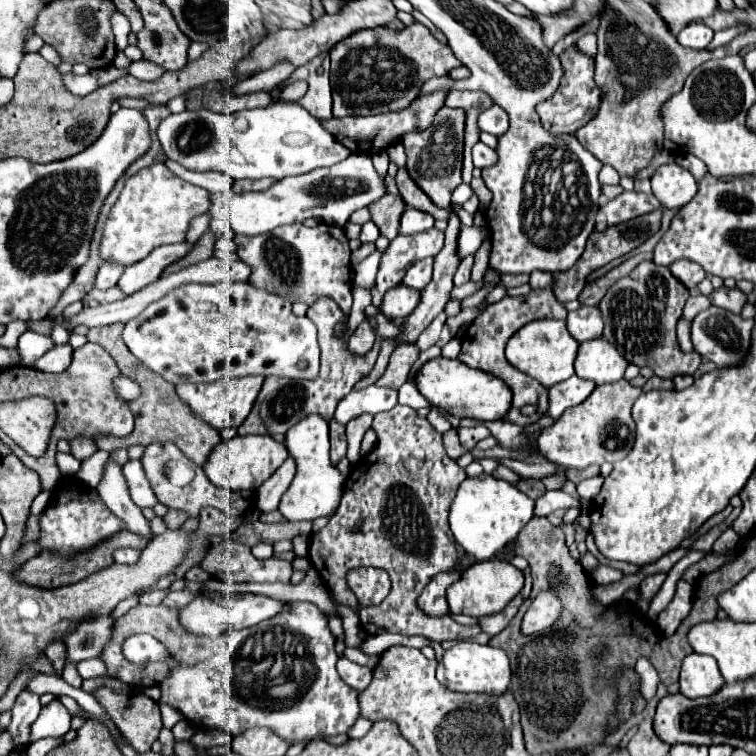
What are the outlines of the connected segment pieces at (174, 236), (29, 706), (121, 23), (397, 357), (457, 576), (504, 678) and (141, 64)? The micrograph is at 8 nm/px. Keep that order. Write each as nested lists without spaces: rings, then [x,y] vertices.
[[[163,162],[151,164],[149,168],[139,170],[125,182],[119,200],[111,208],[111,214],[103,230],[101,258],[113,258],[125,266],[131,266],[161,244],[183,242],[191,220],[205,214],[207,210],[207,190],[181,180]]]
[[[21,690],[21,694],[17,696],[17,702],[11,710],[13,720],[7,728],[13,734],[17,748],[23,748],[23,746],[29,744],[29,726],[37,720],[39,710],[41,710],[39,696],[29,692],[29,690]]]
[[[113,14],[111,18],[111,24],[113,24],[113,34],[115,34],[115,44],[117,44],[117,50],[125,50],[127,46],[127,34],[131,32],[129,28],[129,22],[123,14]]]
[[[403,342],[395,348],[395,352],[391,354],[389,366],[385,370],[385,374],[377,380],[379,386],[395,386],[399,388],[405,380],[407,374],[413,366],[413,362],[419,358],[419,348],[415,342]]]
[[[449,570],[449,572],[441,572],[435,574],[431,578],[431,582],[425,586],[423,594],[419,596],[419,608],[423,612],[427,612],[429,616],[441,616],[447,614],[447,586],[455,584],[457,580],[461,580],[461,572],[459,570]]]
[[[463,640],[463,642],[457,642],[455,646],[445,650],[445,658],[437,666],[437,680],[443,686],[447,686],[449,690],[501,696],[509,690],[509,682],[511,682],[509,658],[501,648],[481,646],[477,642]]]
[[[139,60],[139,62],[131,62],[129,74],[135,76],[135,78],[139,78],[139,80],[149,80],[149,82],[153,82],[153,80],[161,78],[161,76],[165,74],[165,70],[161,70],[161,66],[153,64],[153,62],[149,62],[149,60]]]

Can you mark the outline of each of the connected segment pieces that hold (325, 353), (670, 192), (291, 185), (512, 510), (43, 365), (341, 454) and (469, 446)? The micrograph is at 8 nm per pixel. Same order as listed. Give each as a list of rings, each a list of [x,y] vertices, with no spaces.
[[[319,298],[315,304],[311,304],[309,310],[307,310],[307,318],[319,330],[321,372],[319,372],[319,376],[315,380],[291,380],[291,378],[277,378],[277,376],[265,378],[257,400],[259,400],[259,416],[263,418],[263,424],[265,424],[269,436],[285,434],[301,418],[305,418],[305,416],[309,416],[313,412],[317,412],[325,420],[331,420],[339,400],[343,396],[347,396],[353,390],[353,386],[373,370],[377,354],[379,354],[381,338],[377,338],[373,350],[361,358],[361,356],[351,354],[341,338],[333,336],[333,326],[343,318],[341,308],[337,306],[337,302],[333,302],[333,298]]]
[[[663,164],[651,176],[651,186],[655,198],[663,208],[681,208],[697,192],[697,182],[693,174],[679,164]]]
[[[351,154],[343,162],[337,162],[329,168],[313,170],[301,176],[287,176],[277,180],[265,192],[229,192],[229,220],[235,234],[257,236],[265,234],[277,226],[305,222],[307,218],[321,218],[333,226],[345,226],[347,218],[357,210],[365,208],[373,200],[385,194],[385,182],[377,176],[371,156]]]
[[[481,474],[461,482],[451,504],[449,524],[455,540],[465,548],[465,552],[483,562],[491,560],[495,554],[501,554],[509,542],[517,540],[521,528],[533,518],[533,508],[535,500],[519,492],[513,484],[497,480],[489,474]]]
[[[55,344],[53,350],[45,352],[45,356],[35,362],[35,368],[41,372],[59,374],[59,372],[65,372],[69,368],[69,362],[73,360],[71,356],[73,356],[71,344]]]
[[[331,420],[329,428],[331,428],[331,462],[333,462],[333,466],[337,466],[337,462],[341,458],[345,458],[345,450],[347,450],[345,426],[337,424],[335,420]]]
[[[475,426],[475,428],[457,428],[457,434],[459,434],[459,440],[461,440],[461,446],[465,450],[473,450],[475,444],[487,436],[491,436],[491,432],[485,428],[485,426]]]

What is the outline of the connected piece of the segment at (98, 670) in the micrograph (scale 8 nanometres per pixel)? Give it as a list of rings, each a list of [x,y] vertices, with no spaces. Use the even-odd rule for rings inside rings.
[[[91,658],[91,660],[81,660],[75,664],[77,672],[83,678],[97,678],[97,676],[107,676],[107,668],[99,658]]]

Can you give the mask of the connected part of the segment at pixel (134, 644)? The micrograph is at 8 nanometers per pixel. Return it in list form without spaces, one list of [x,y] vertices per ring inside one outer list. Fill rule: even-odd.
[[[135,634],[123,642],[123,656],[133,664],[175,662],[169,650],[149,634]]]

